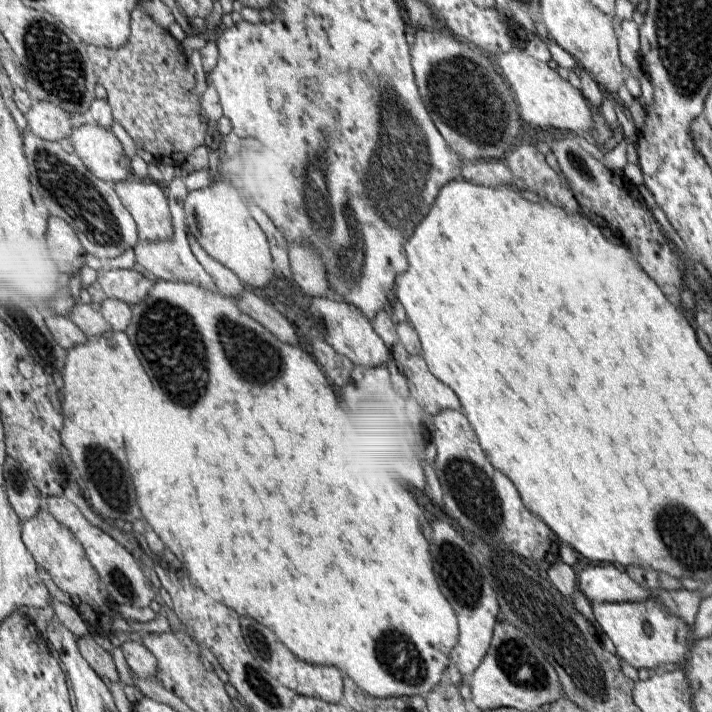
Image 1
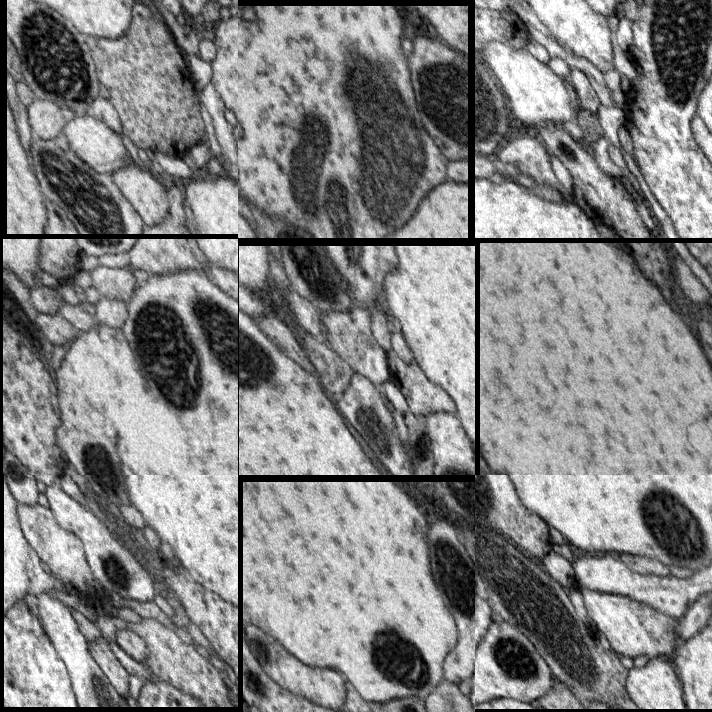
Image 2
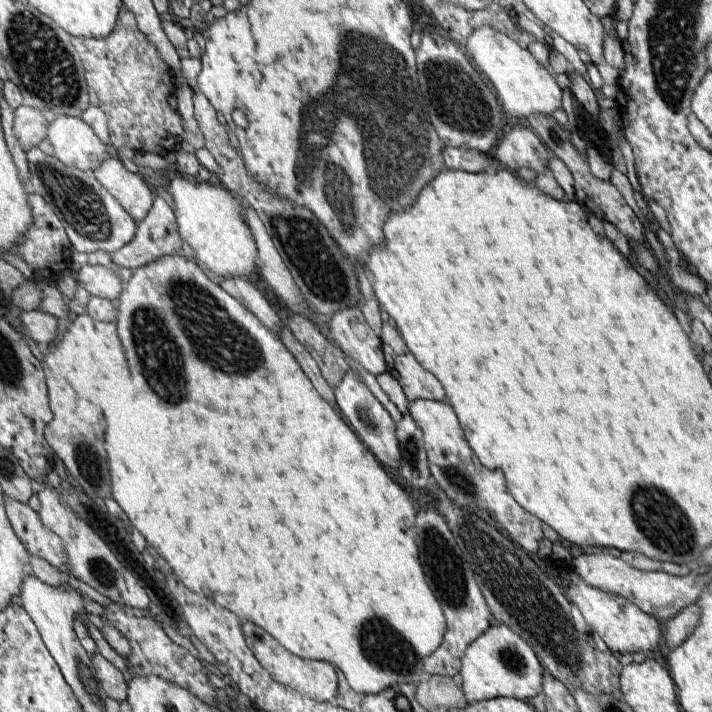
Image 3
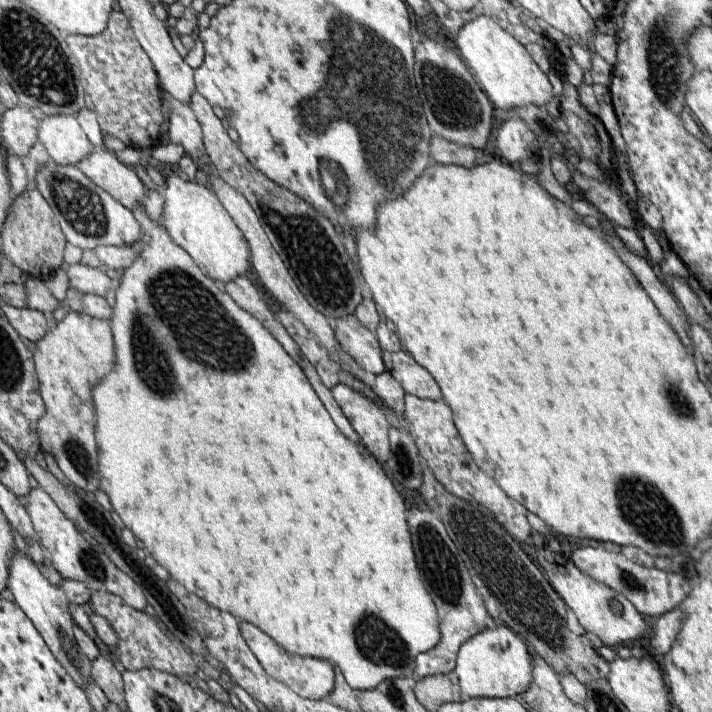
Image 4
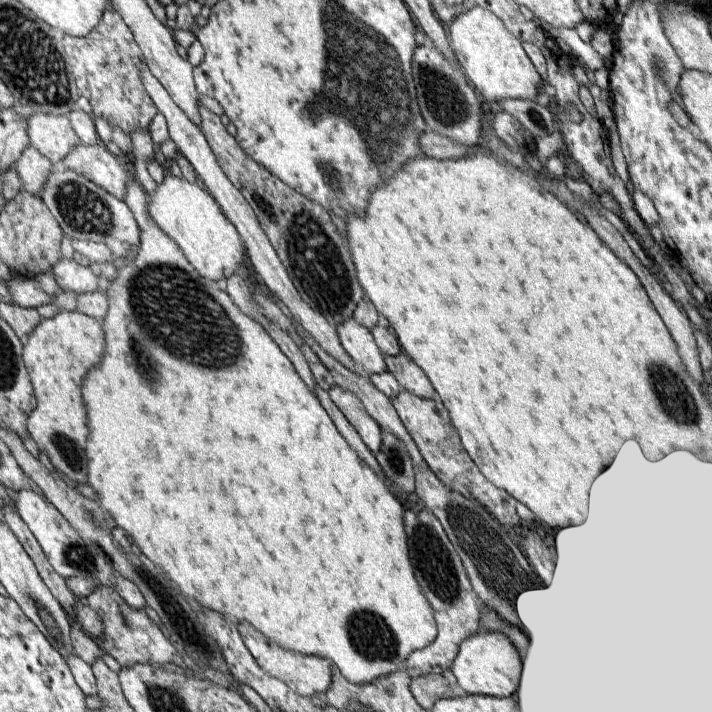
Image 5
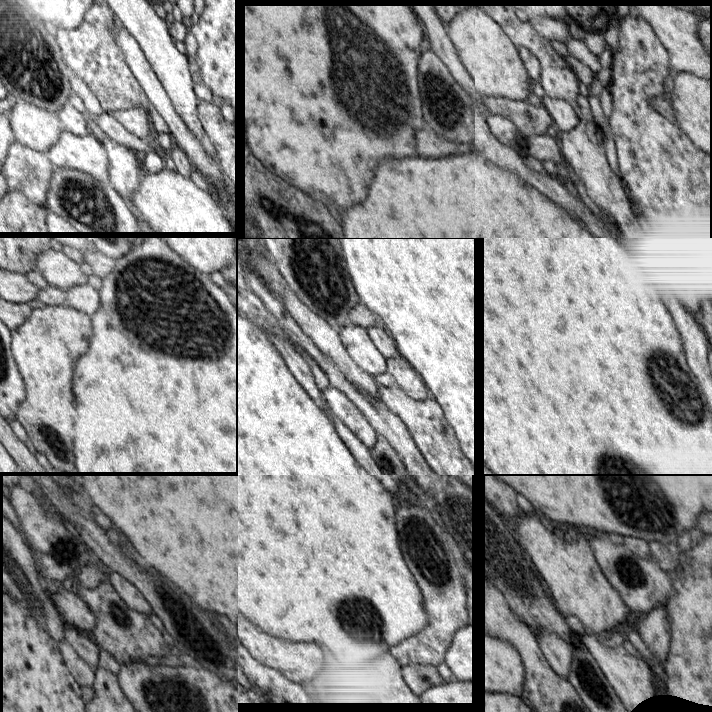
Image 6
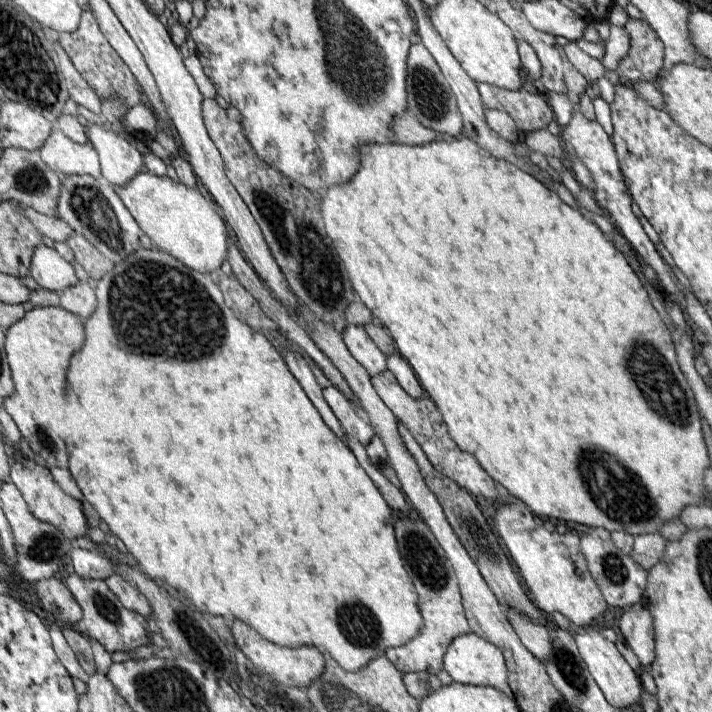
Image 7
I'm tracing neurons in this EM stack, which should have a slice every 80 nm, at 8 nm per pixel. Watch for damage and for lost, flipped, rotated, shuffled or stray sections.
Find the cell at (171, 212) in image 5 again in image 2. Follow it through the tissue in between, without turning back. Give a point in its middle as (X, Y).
(232, 229)

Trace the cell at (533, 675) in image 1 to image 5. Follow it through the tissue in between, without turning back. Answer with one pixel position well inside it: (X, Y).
(488, 664)

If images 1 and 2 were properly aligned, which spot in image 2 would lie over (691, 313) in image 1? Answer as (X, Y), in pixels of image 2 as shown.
(696, 318)

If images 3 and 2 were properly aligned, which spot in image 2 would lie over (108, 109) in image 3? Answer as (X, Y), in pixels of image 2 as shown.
(115, 105)

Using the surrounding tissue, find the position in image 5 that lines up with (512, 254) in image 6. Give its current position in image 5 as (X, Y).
(503, 255)

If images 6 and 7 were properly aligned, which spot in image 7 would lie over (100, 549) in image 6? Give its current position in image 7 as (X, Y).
(97, 548)

